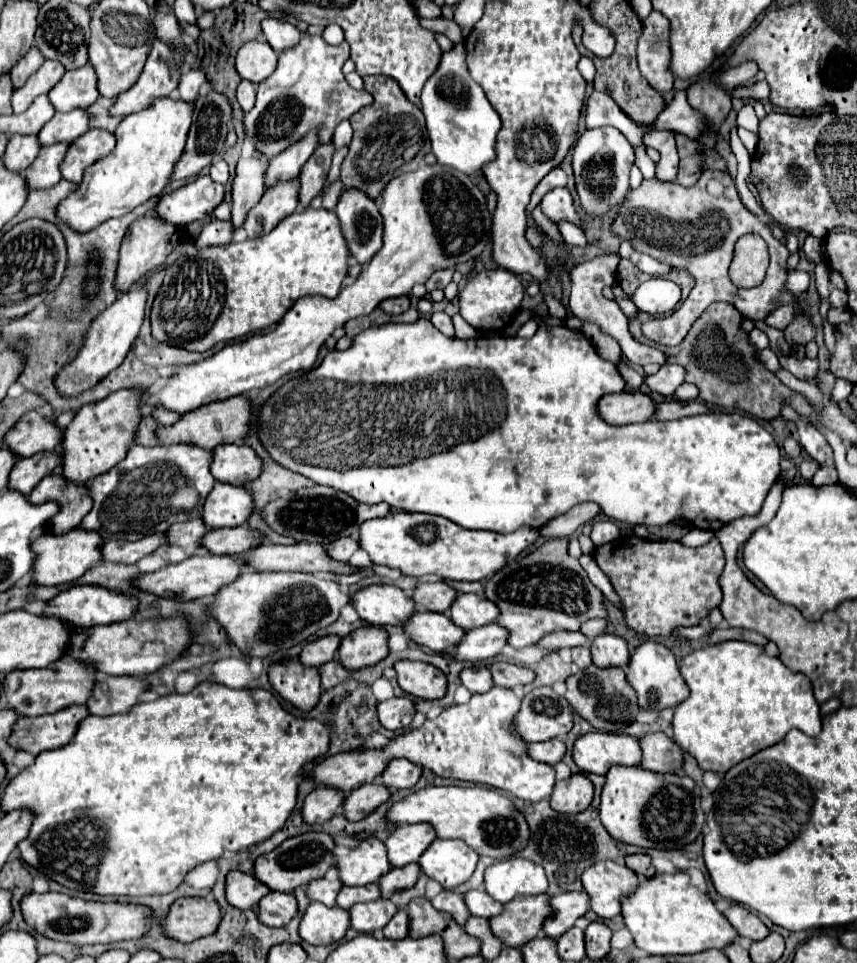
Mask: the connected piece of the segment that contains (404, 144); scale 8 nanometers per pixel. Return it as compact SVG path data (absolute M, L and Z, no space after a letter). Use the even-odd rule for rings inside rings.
M364 76L364 90L374 96L374 104L360 108L354 116L350 116L350 124L354 128L354 138L348 148L348 154L340 166L340 180L346 188L360 188L370 198L378 198L386 184L406 172L412 172L420 166L422 158L430 152L430 138L426 132L424 114L416 104L410 104L406 100L406 94L402 92L400 84L396 80L390 80L390 76Z

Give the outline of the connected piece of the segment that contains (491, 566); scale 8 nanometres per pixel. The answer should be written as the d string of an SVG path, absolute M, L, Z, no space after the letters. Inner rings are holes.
M398 512L384 518L366 520L360 526L360 546L370 554L374 564L400 568L408 576L436 574L444 580L484 580L514 560L538 538L536 528L518 528L512 534L488 530L466 530L442 516Z

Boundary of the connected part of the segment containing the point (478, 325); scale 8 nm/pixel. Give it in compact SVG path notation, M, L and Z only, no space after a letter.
M492 268L492 270L482 270L476 276L472 276L464 290L458 294L460 298L460 316L472 324L476 330L502 330L502 318L516 313L520 307L524 296L524 288L521 281L508 270L502 268Z

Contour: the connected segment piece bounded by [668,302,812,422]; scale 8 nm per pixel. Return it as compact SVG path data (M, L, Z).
M716 302L704 310L694 322L688 336L674 348L668 348L668 364L684 366L686 382L692 382L700 390L700 400L726 410L742 410L760 420L774 420L782 416L782 400L796 410L800 418L812 414L812 406L804 396L784 386L774 372L770 372L758 358L756 348L748 340L748 332L742 330L740 312L724 302Z

